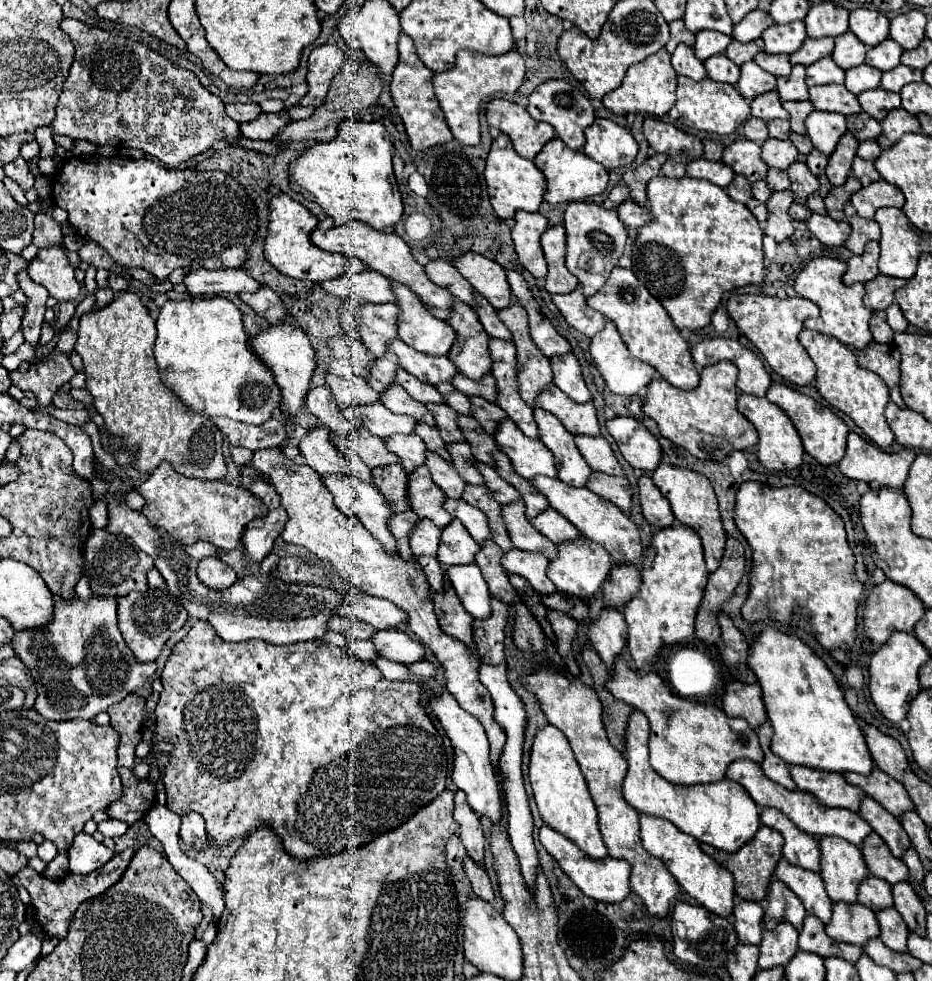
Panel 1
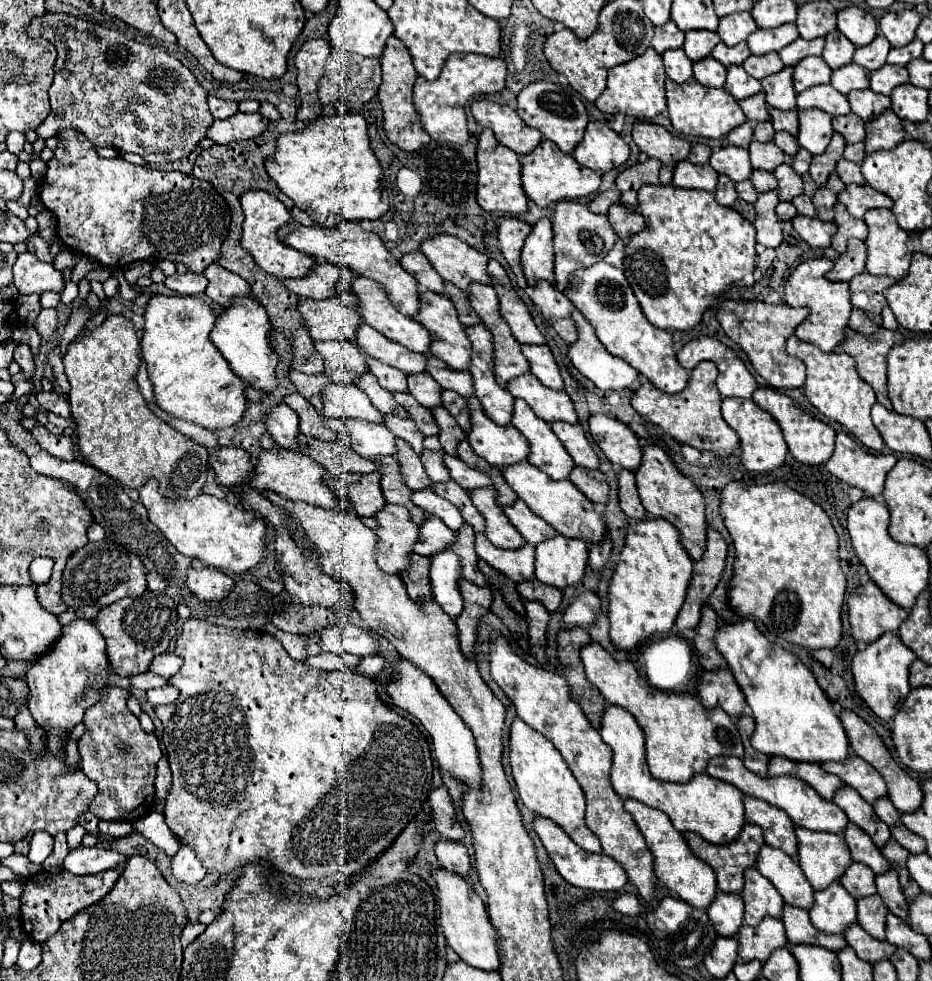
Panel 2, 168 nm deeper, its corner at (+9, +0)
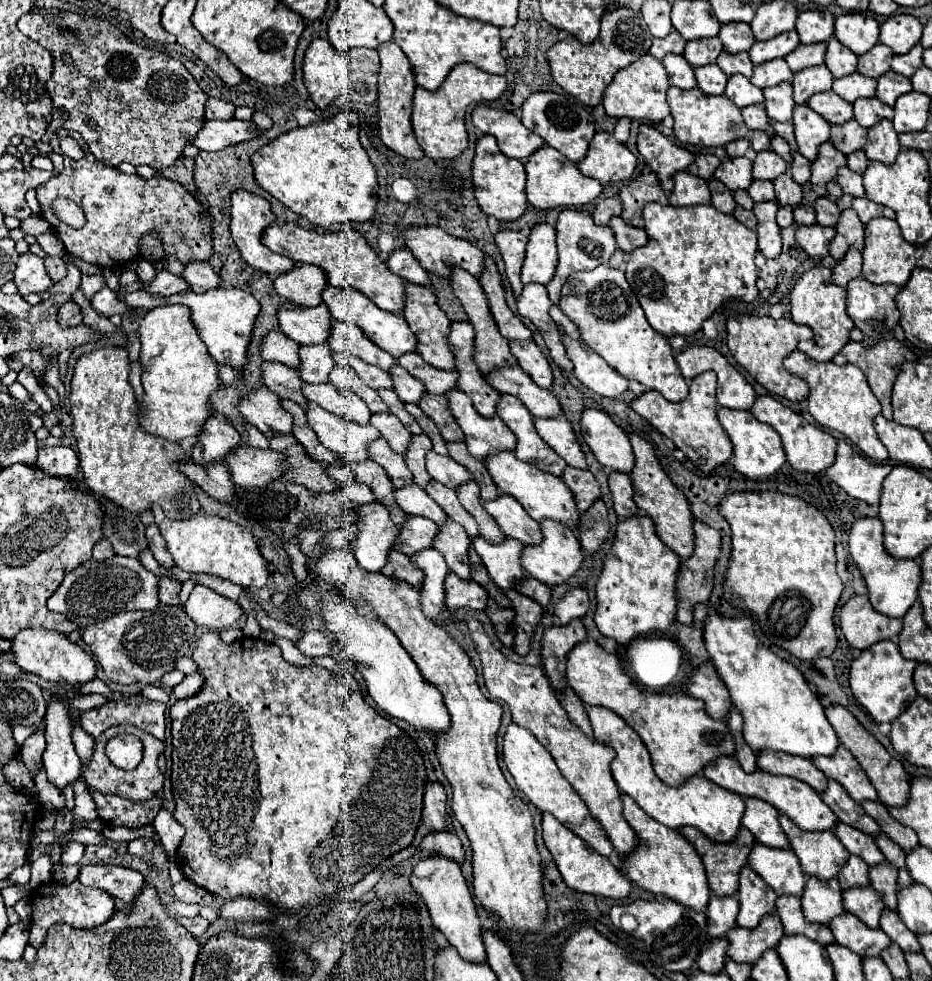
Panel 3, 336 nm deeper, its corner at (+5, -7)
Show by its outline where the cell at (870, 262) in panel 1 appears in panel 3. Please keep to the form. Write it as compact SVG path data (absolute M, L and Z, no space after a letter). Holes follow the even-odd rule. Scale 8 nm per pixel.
M850 248L832 272L832 284L844 288L852 278L862 276L862 252L858 248Z

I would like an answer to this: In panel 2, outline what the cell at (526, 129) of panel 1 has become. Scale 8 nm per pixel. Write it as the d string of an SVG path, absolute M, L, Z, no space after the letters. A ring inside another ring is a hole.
M478 99L470 105L474 119L494 131L500 145L512 149L518 155L530 153L540 141L542 133L538 129L530 129L514 109L506 105L492 103L488 99Z

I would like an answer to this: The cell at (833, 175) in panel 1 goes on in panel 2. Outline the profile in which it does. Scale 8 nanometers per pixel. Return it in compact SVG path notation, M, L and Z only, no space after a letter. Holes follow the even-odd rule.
M840 133L832 135L832 141L828 145L828 149L822 155L816 155L810 163L810 177L814 183L818 185L826 185L826 179L830 173L834 173L838 159L842 157L842 151L846 147L846 141Z

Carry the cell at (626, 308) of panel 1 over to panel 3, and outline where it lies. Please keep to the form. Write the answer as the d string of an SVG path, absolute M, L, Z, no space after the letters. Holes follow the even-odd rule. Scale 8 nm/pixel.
M598 266L590 272L570 274L562 286L558 306L572 322L576 322L584 344L600 354L622 376L642 382L650 390L658 390L670 402L680 402L688 396L688 382L680 374L668 338L648 324L622 270Z

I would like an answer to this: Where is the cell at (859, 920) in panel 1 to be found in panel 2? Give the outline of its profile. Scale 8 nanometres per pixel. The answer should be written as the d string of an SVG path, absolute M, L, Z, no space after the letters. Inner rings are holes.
M834 881L830 887L814 891L814 905L808 913L816 929L824 933L844 933L846 927L856 923L856 901L840 881Z

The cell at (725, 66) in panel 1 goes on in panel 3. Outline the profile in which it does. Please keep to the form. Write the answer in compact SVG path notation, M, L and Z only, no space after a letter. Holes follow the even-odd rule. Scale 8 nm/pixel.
M710 64L696 68L696 80L698 80L698 88L704 94L724 94L728 76L716 64Z

